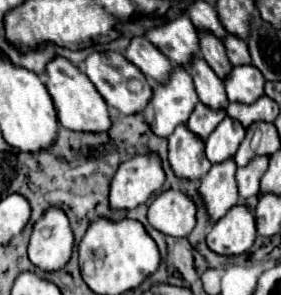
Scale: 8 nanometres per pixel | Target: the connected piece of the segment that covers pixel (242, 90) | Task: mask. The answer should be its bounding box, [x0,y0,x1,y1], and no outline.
[223,64,263,102]

